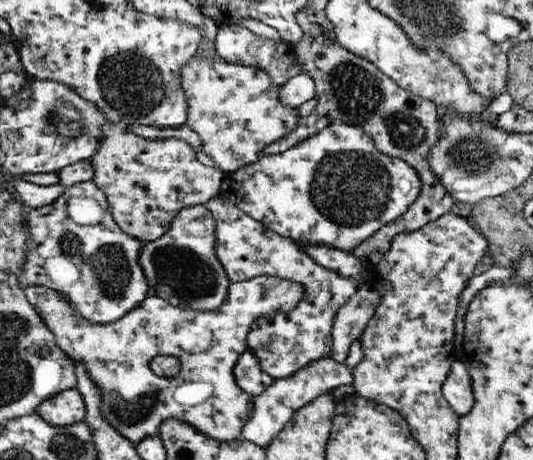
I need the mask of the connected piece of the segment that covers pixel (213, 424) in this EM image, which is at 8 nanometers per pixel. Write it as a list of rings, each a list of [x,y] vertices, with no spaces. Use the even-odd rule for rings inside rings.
[[[258,276],[230,284],[225,300],[219,308],[211,310],[182,309],[170,305],[164,298],[148,295],[136,308],[130,309],[121,319],[100,324],[82,319],[69,305],[67,295],[56,289],[42,285],[31,285],[25,289],[29,302],[33,303],[46,325],[53,330],[58,345],[70,356],[79,361],[97,389],[99,389],[100,412],[102,418],[126,440],[138,443],[160,433],[160,425],[167,420],[178,420],[192,425],[192,428],[210,439],[230,442],[241,439],[242,425],[250,419],[249,405],[252,400],[243,391],[233,376],[233,367],[242,352],[248,349],[250,324],[258,316],[285,312],[297,306],[302,297],[301,283],[286,281],[279,277]],[[156,356],[175,357],[180,364],[179,372],[171,377],[158,377],[149,366]]]

